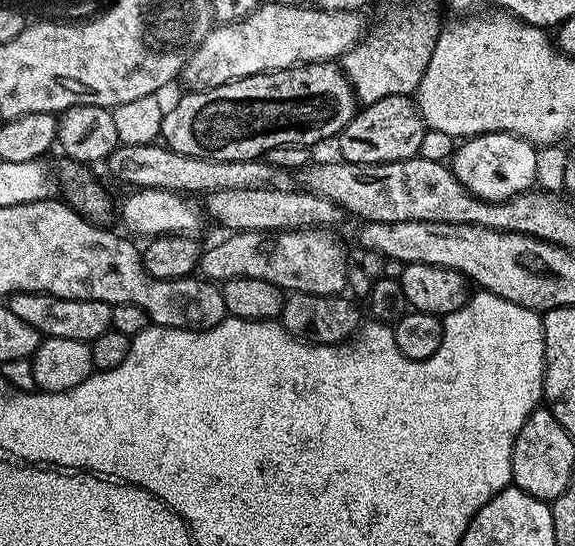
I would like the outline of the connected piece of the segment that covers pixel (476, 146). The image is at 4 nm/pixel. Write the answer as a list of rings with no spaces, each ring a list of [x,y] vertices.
[[[486,132],[483,136],[471,136],[463,139],[459,144],[462,145],[454,152],[452,171],[455,179],[471,196],[485,202],[503,202],[512,199],[513,196],[529,192],[535,187],[534,176],[536,180],[540,172],[540,152],[530,141],[521,140],[520,137],[513,136],[511,132]]]

